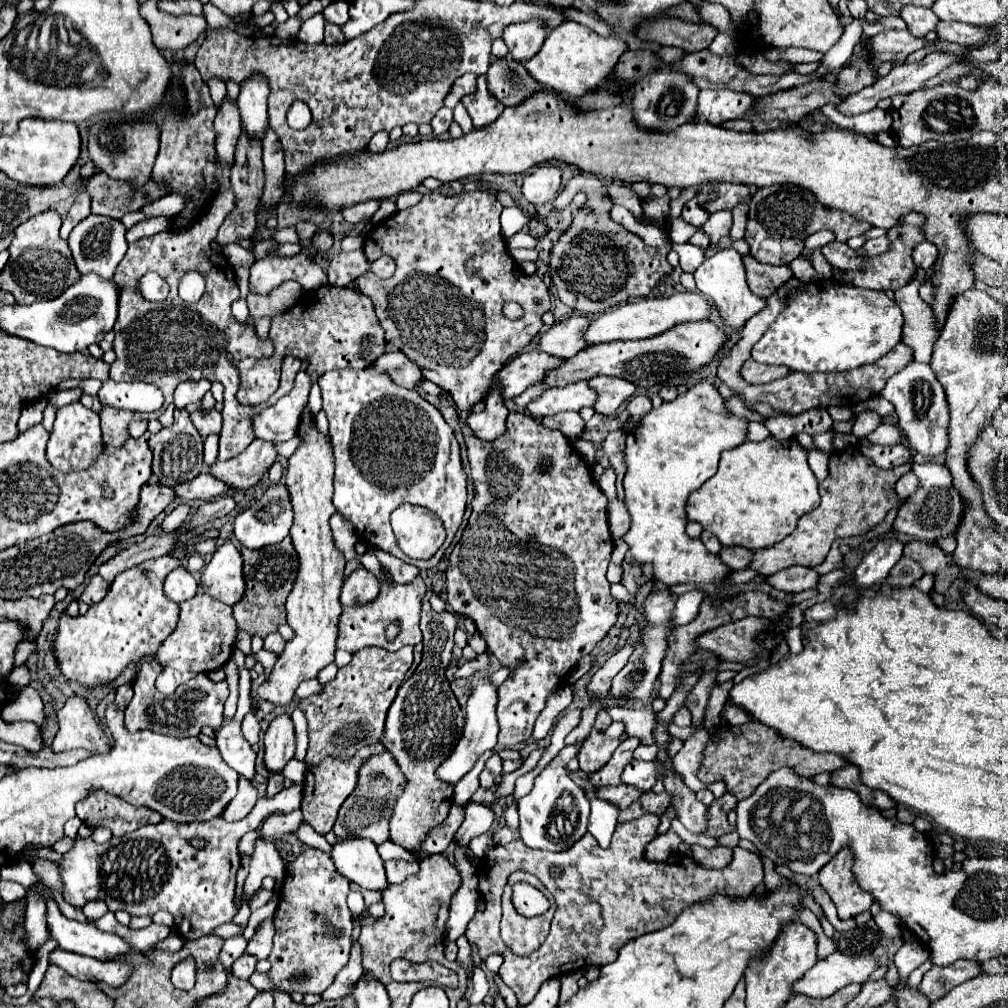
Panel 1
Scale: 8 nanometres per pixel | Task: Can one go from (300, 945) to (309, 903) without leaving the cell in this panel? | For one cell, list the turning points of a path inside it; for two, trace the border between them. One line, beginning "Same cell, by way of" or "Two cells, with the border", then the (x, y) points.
Same cell, by way of (299, 920)

